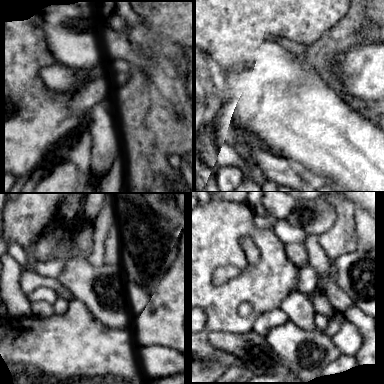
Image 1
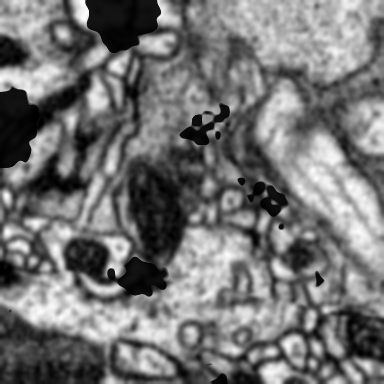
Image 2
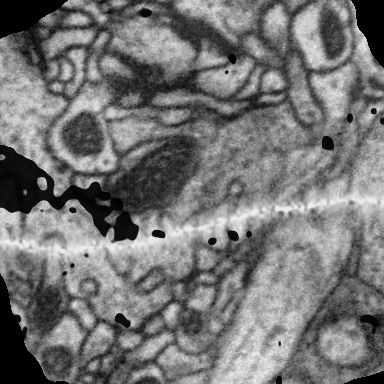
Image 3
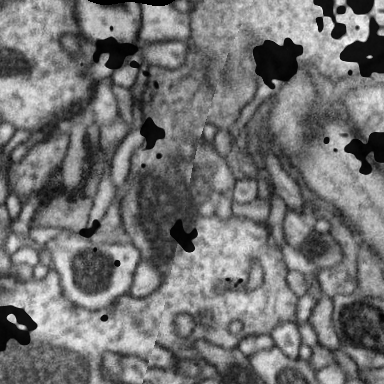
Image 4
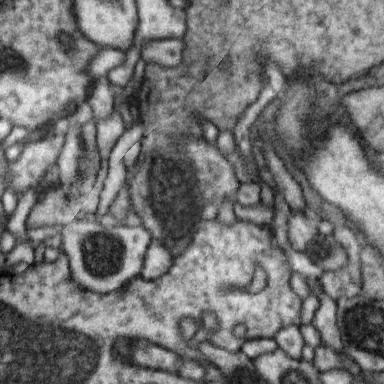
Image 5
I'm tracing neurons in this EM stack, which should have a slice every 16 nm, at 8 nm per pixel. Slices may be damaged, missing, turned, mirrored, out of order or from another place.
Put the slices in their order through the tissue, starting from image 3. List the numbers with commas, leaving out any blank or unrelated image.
3, 1, 2, 4, 5

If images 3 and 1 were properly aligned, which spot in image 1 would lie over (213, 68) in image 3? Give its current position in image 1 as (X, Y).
(92, 148)

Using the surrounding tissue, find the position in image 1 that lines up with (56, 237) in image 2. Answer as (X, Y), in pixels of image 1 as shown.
(76, 277)

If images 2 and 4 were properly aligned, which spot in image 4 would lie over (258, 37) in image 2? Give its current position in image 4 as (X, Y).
(271, 27)

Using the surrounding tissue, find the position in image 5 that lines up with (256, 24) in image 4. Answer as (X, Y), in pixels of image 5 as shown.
(260, 26)

